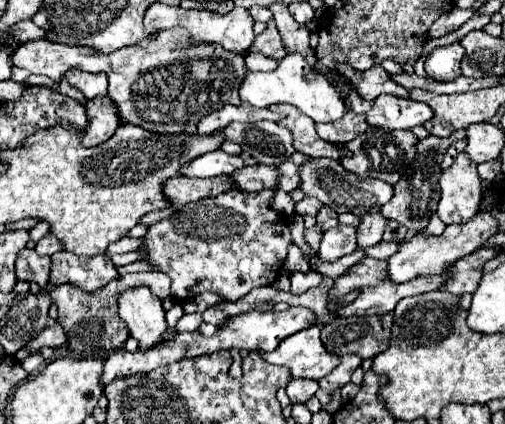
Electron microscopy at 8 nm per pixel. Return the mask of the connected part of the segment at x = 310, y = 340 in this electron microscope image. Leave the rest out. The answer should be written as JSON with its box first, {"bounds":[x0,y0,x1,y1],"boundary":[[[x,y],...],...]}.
{"bounds":[261,326,341,380],"boundary":[[[311,326],[299,334],[293,334],[291,338],[285,338],[273,352],[261,354],[261,358],[269,364],[287,366],[293,378],[321,380],[341,360],[337,354],[325,350],[319,332],[321,330],[317,326]]]}

